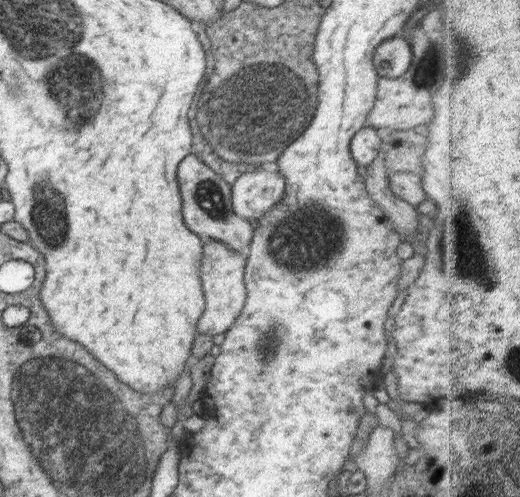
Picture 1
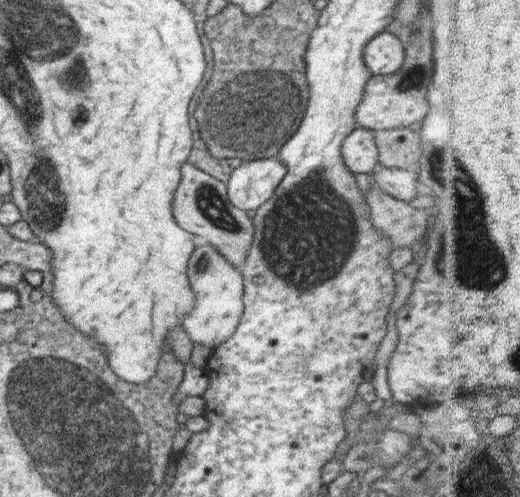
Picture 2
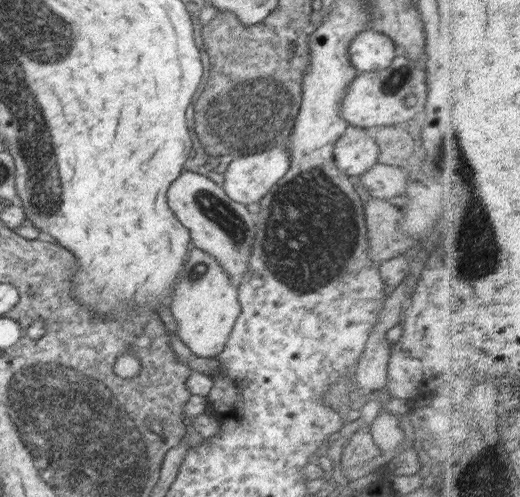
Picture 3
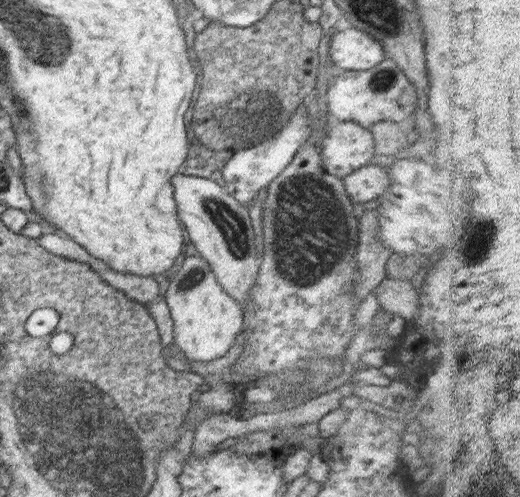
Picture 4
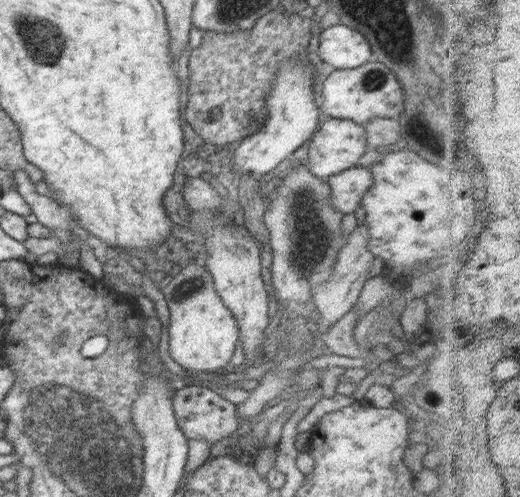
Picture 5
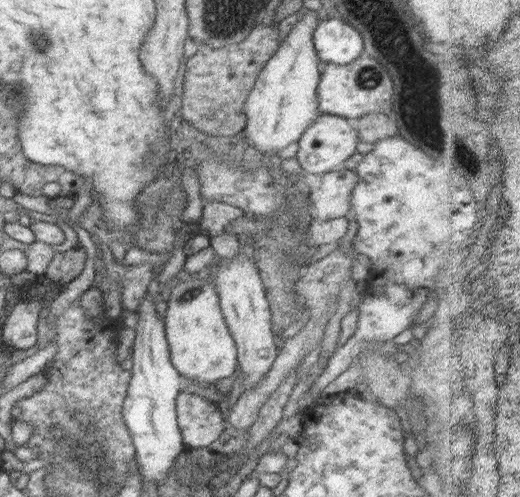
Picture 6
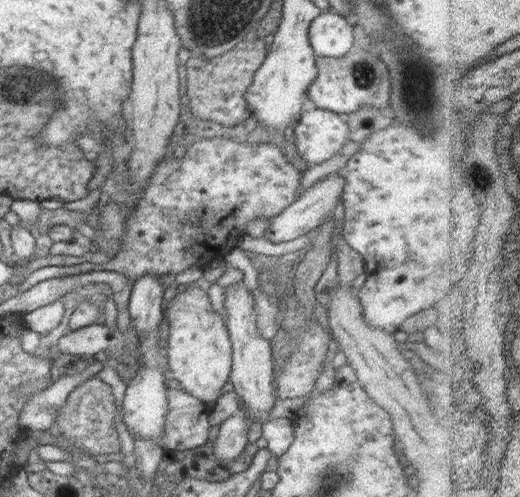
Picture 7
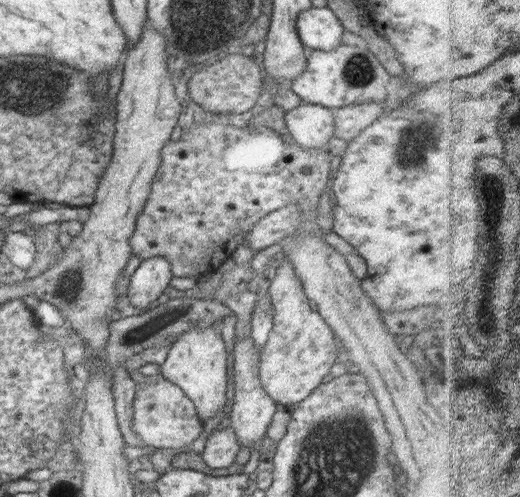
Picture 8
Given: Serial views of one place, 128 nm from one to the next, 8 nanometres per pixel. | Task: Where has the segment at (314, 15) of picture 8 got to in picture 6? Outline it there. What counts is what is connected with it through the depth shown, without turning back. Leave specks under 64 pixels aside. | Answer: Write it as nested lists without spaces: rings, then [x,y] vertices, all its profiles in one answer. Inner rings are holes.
[[[340,16],[322,20],[313,32],[313,44],[322,64],[348,64],[365,54],[360,32]]]

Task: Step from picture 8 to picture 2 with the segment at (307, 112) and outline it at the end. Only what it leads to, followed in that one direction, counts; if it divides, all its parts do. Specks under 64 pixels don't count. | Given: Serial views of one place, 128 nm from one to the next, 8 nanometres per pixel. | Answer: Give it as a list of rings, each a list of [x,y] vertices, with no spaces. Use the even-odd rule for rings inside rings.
[[[357,126],[341,144],[342,158],[353,173],[370,175],[380,166],[374,133]]]

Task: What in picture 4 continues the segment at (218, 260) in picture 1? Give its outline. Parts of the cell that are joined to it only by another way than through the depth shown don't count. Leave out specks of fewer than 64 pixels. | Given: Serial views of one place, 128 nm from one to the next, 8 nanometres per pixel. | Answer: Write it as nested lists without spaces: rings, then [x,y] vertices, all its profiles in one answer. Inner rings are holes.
[[[187,255],[164,295],[173,320],[174,345],[192,362],[210,362],[224,356],[244,325],[243,309],[218,284],[200,256]]]

